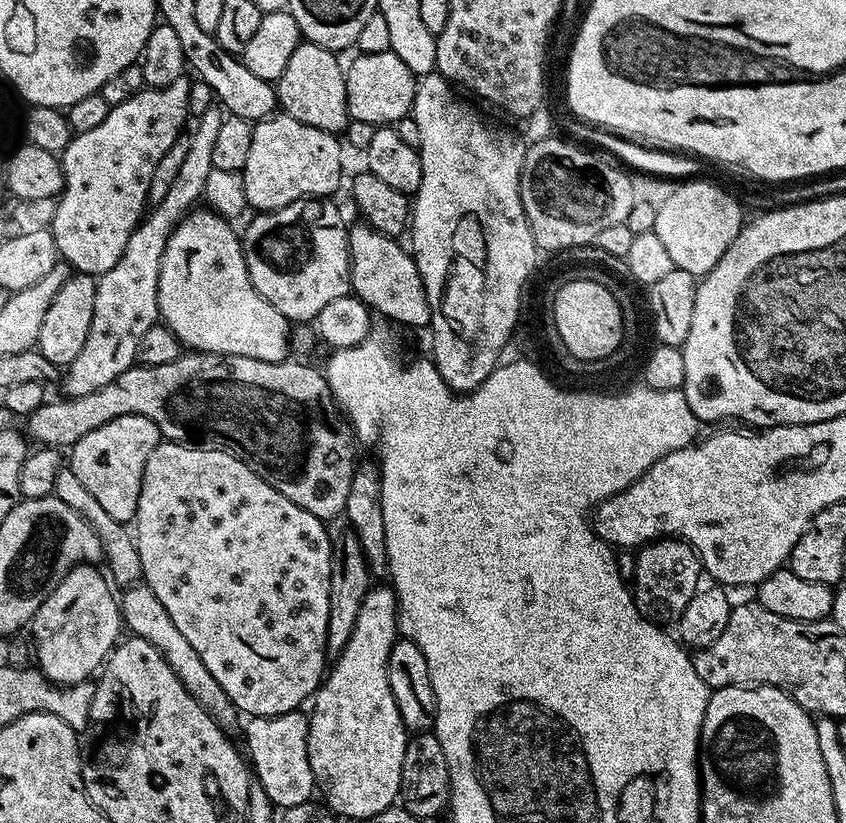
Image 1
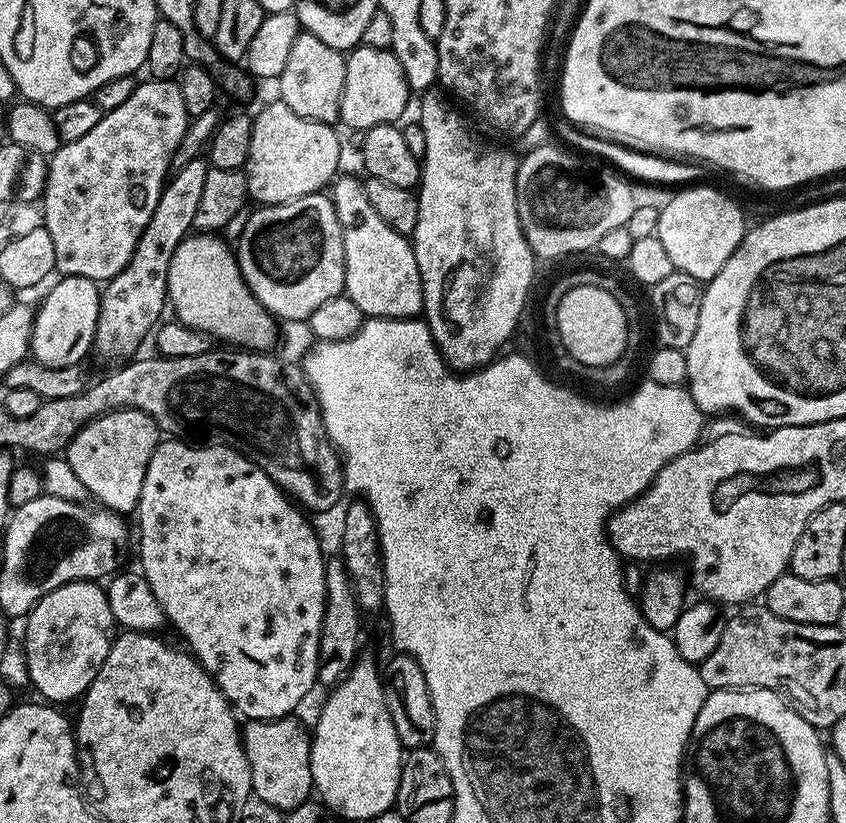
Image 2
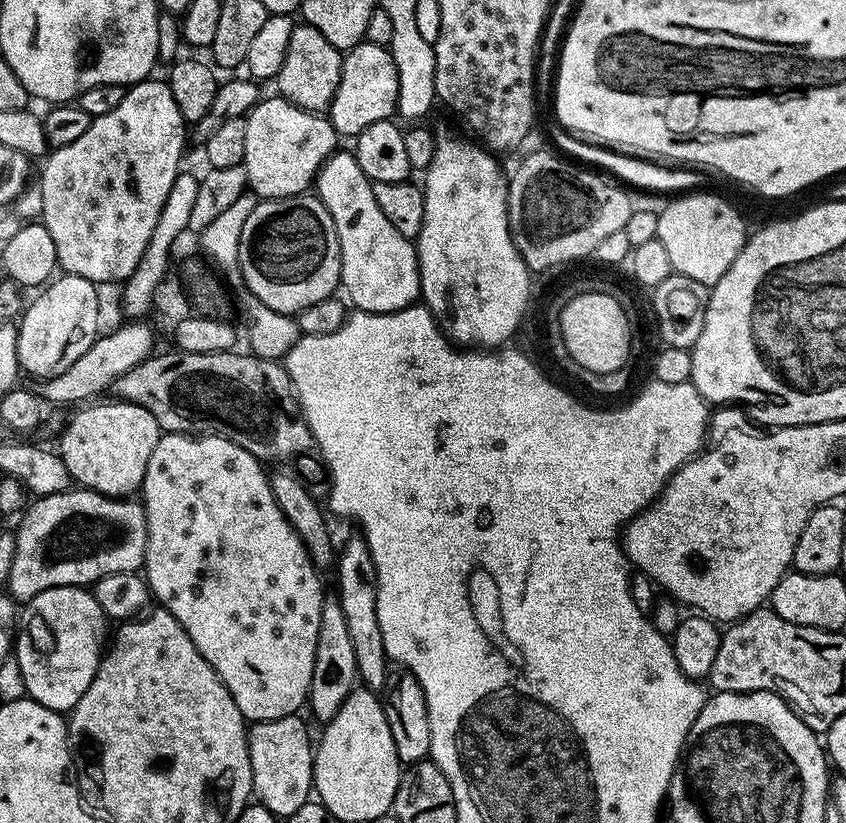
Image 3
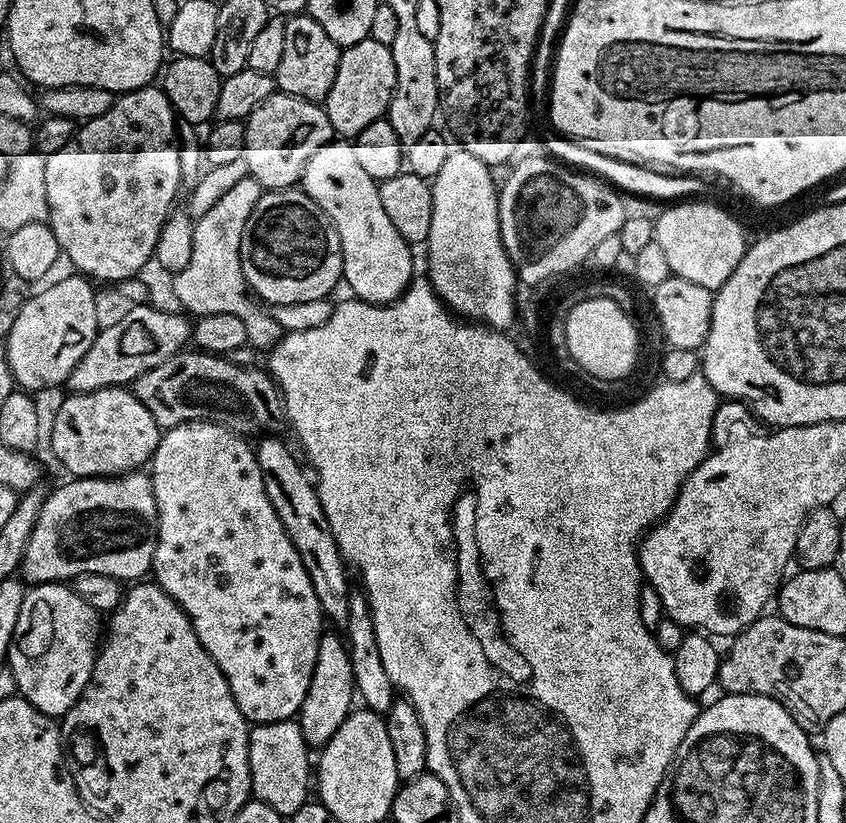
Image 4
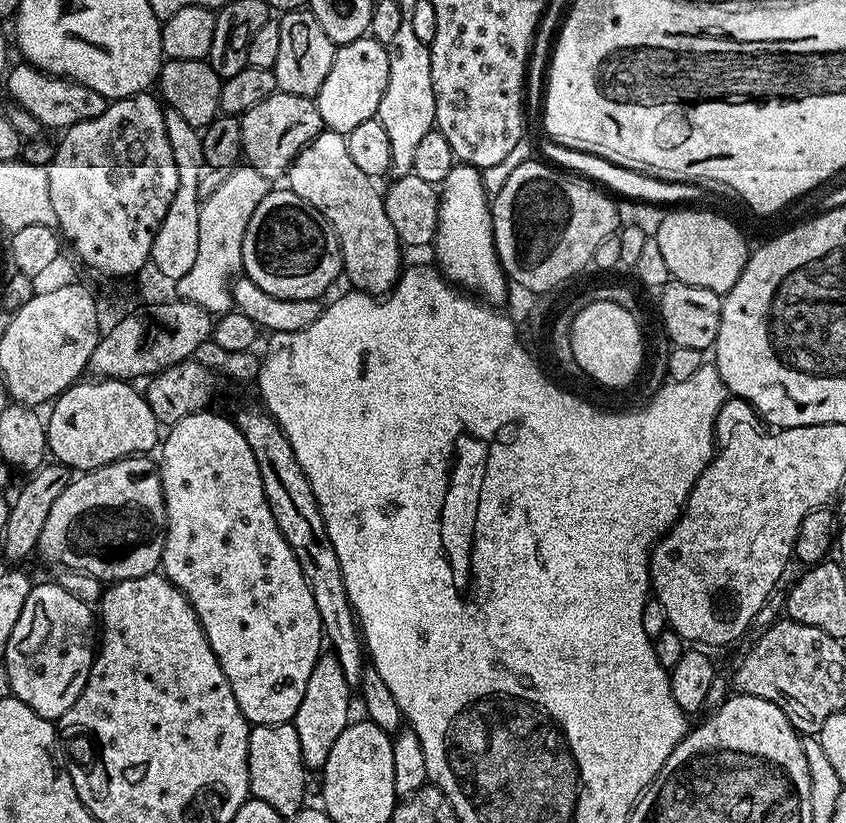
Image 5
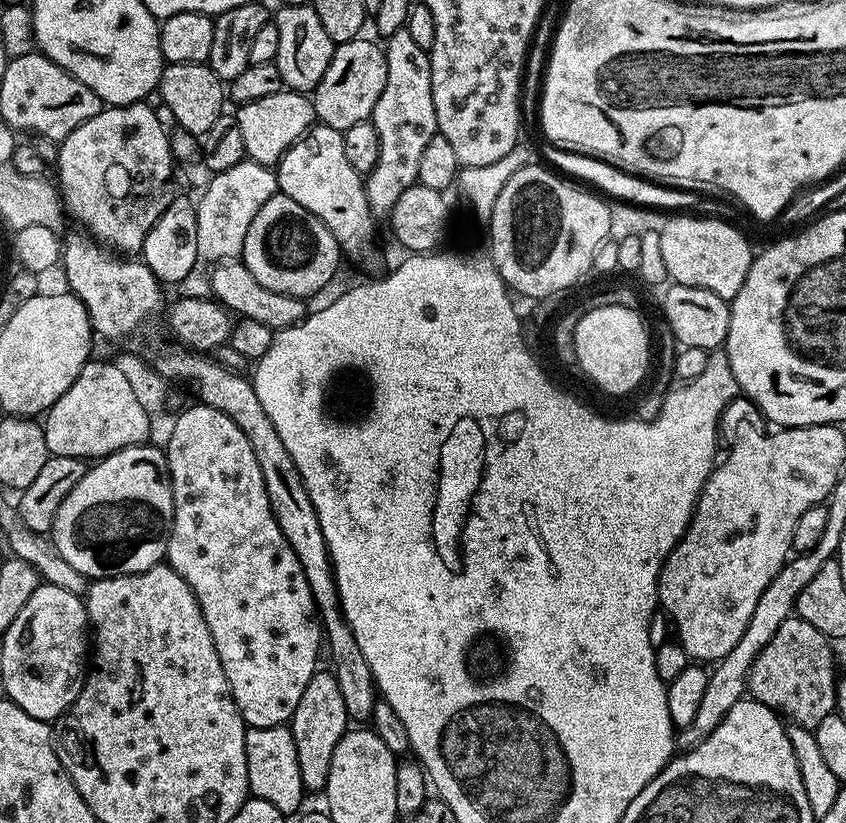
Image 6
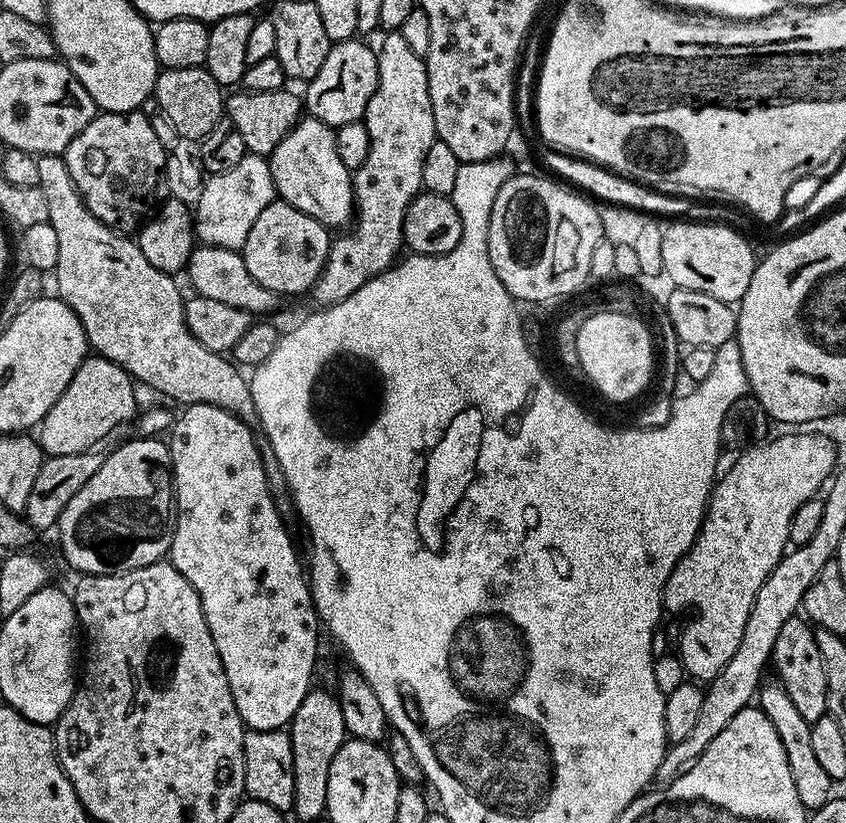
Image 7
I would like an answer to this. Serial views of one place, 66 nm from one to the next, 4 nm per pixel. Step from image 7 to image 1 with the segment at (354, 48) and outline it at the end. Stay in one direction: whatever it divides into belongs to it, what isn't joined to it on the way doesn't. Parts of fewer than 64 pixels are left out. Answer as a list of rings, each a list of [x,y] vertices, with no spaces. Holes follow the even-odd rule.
[[[386,51],[382,54],[360,54],[357,60],[347,65],[344,81],[346,82],[346,98],[348,99],[348,114],[353,121],[371,126],[392,126],[403,116],[409,115],[414,102],[418,77],[398,58],[398,54]]]

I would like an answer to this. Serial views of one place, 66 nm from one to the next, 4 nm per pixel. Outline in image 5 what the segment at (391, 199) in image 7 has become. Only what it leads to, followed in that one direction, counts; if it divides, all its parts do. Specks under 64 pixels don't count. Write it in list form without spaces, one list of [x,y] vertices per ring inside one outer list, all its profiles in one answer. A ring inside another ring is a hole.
[[[407,22],[398,26],[398,34],[394,34],[394,42],[387,45],[387,49],[390,74],[386,82],[386,94],[382,94],[375,119],[382,122],[386,135],[390,138],[390,172],[393,177],[398,177],[411,173],[414,153],[421,144],[422,137],[433,132],[436,127],[436,95],[430,66],[432,49],[414,35],[414,26]]]

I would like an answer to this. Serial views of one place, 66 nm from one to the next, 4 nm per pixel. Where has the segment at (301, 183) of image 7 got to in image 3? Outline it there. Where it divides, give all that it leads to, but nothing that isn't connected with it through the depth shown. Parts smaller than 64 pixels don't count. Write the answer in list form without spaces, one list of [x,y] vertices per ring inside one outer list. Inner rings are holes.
[[[337,150],[320,167],[314,181],[314,192],[326,206],[336,227],[340,247],[340,282],[342,292],[345,292],[343,295],[350,304],[352,299],[351,307],[361,312],[397,312],[413,307],[421,299],[420,260],[416,257],[415,243],[398,234],[398,230],[394,230],[394,225],[387,220],[386,214],[378,210],[372,185],[373,181],[369,180],[362,166],[358,166],[355,155],[351,151]]]

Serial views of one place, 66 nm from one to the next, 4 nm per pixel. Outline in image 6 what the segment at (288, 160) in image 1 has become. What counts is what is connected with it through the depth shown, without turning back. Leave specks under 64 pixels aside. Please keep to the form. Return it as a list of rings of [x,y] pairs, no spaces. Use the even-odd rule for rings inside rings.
[[[291,90],[270,94],[270,98],[258,98],[258,102],[239,105],[234,115],[238,130],[242,130],[245,157],[267,168],[279,164],[286,150],[295,146],[316,120],[316,111],[311,99],[303,92]]]

